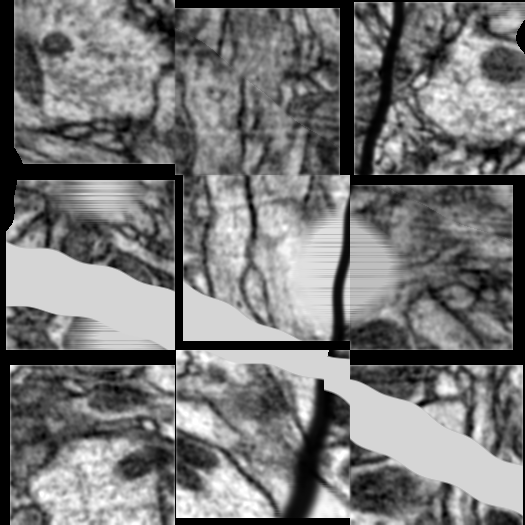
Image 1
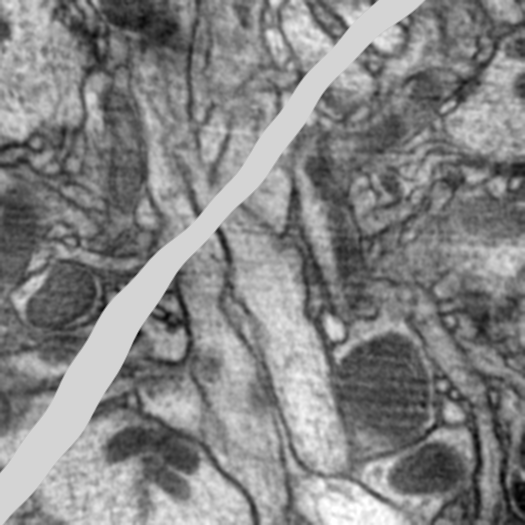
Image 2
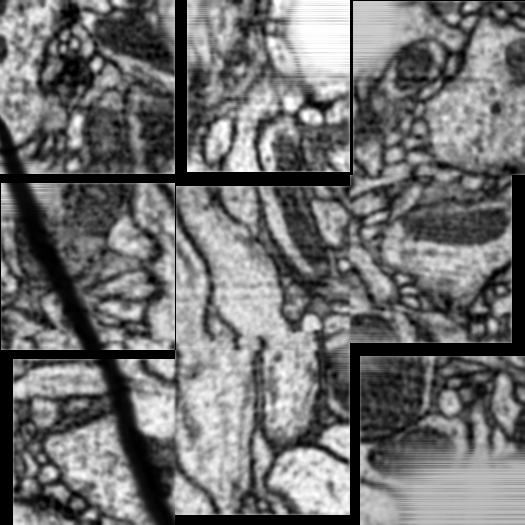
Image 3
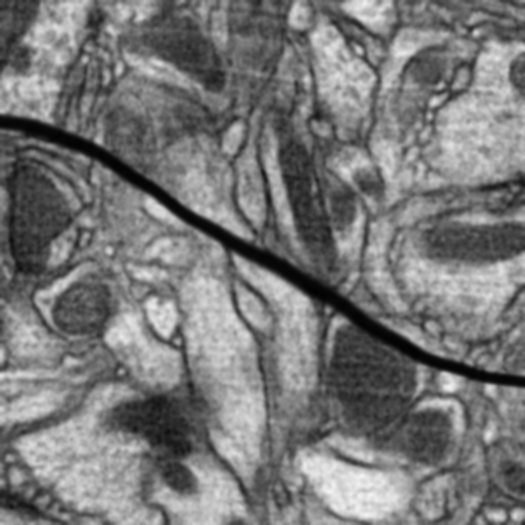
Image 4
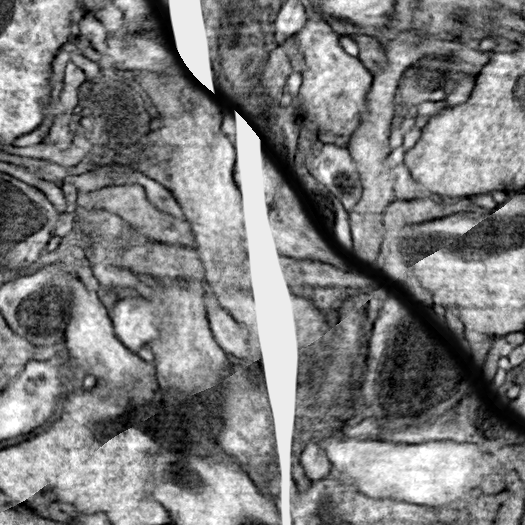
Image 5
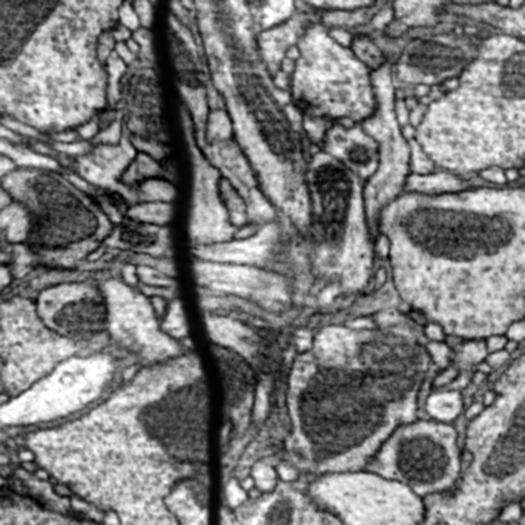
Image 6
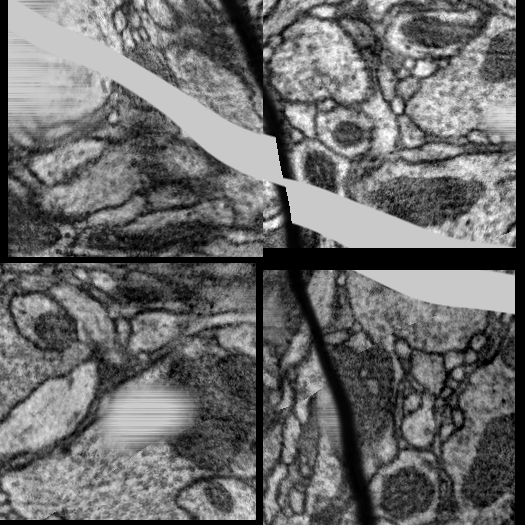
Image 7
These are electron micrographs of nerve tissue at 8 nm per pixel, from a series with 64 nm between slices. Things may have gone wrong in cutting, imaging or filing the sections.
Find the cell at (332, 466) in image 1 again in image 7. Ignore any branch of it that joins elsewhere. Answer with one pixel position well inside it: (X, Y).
(404, 491)

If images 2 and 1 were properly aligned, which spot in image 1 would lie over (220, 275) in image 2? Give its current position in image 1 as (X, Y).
(246, 256)

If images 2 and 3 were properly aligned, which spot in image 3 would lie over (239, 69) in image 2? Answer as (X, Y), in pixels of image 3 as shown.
(240, 81)

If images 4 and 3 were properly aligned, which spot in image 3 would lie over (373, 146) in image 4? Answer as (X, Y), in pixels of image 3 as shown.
(357, 141)

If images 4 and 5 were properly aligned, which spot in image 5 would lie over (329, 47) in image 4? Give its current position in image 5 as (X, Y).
(319, 45)

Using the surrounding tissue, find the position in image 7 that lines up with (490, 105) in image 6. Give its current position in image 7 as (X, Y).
(480, 80)

